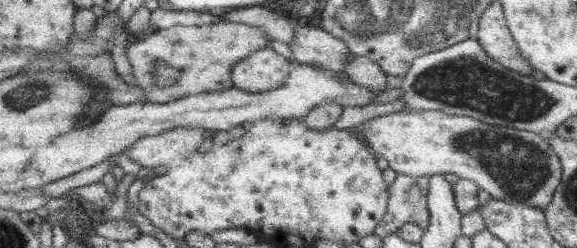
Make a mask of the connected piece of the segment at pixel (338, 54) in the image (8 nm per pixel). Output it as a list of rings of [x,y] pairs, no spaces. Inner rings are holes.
[[[300,26],[297,30],[294,43],[289,44],[295,59],[300,64],[311,64],[323,67],[323,69],[332,69],[333,71],[344,71],[345,64],[349,60],[350,49],[344,41],[333,37],[321,27]]]

